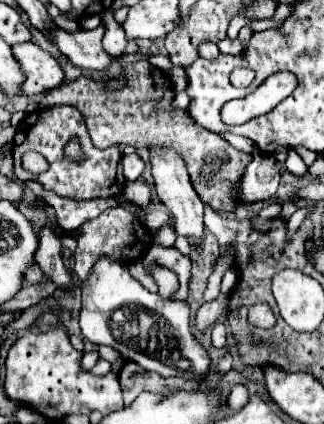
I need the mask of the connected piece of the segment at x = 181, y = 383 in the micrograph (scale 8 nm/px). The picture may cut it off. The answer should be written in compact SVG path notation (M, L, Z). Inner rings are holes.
M126 362L120 372L120 384L124 392L124 404L128 406L140 392L156 392L156 394L172 394L176 390L192 392L198 388L196 380L184 378L162 378L154 372L146 372L134 362Z

